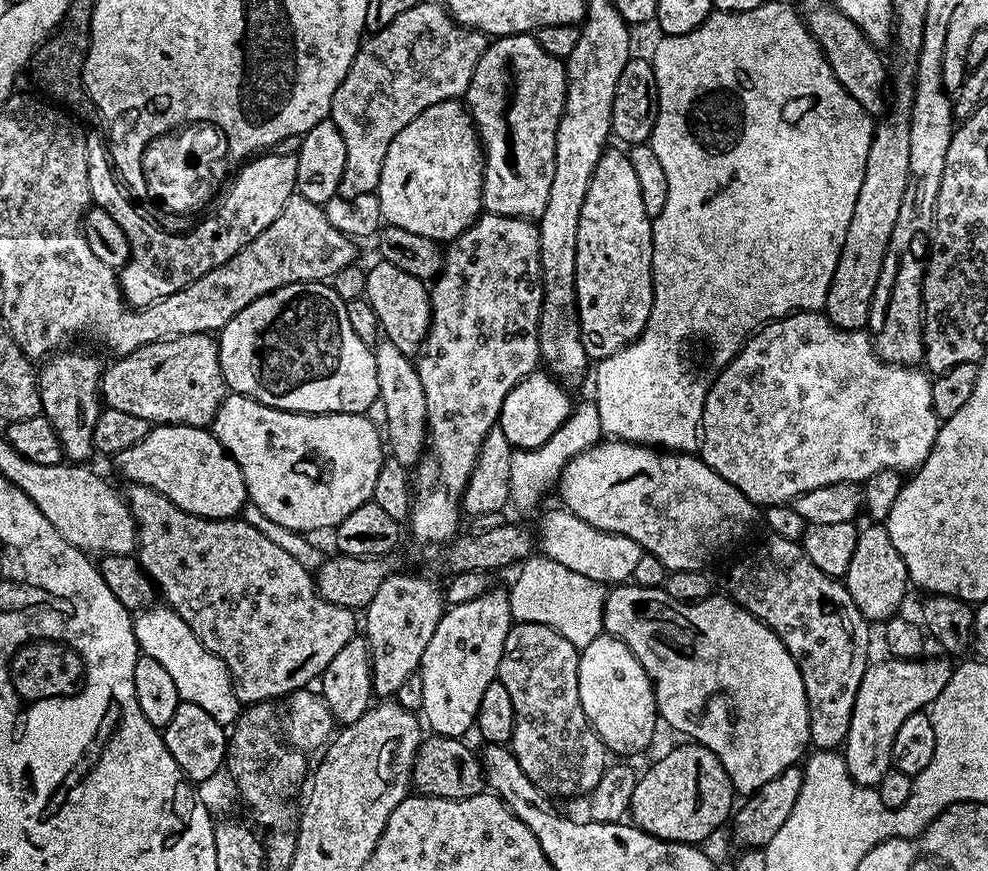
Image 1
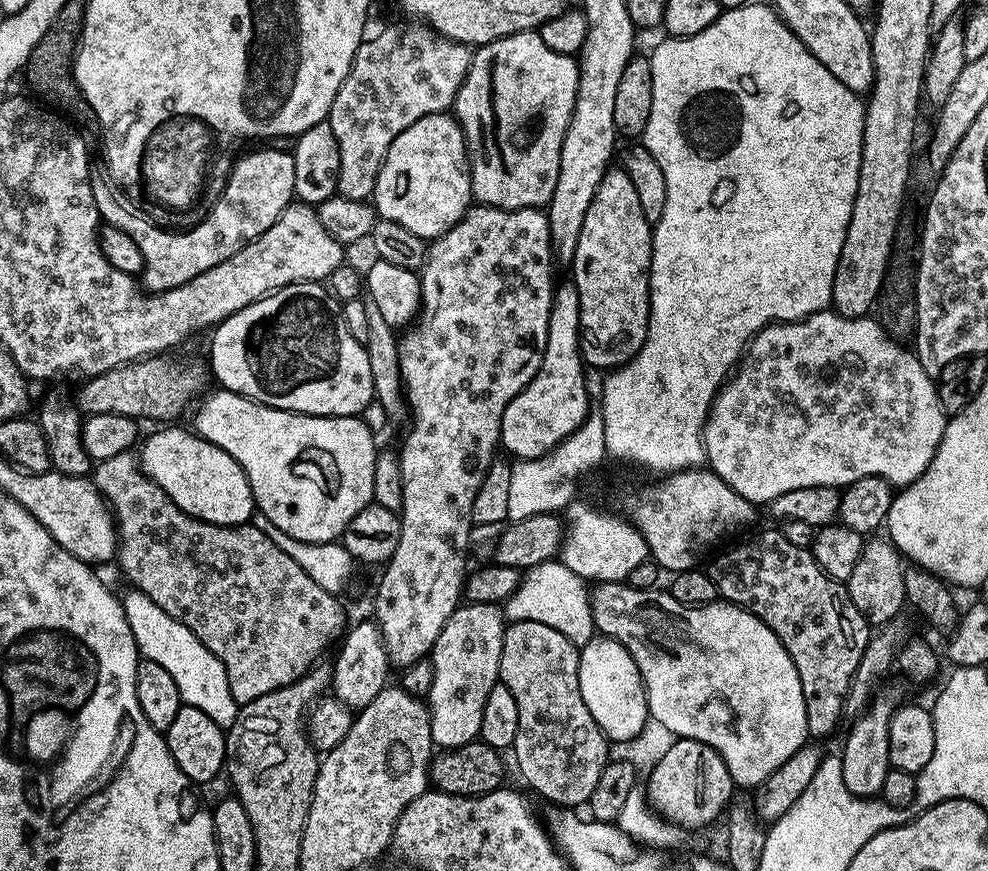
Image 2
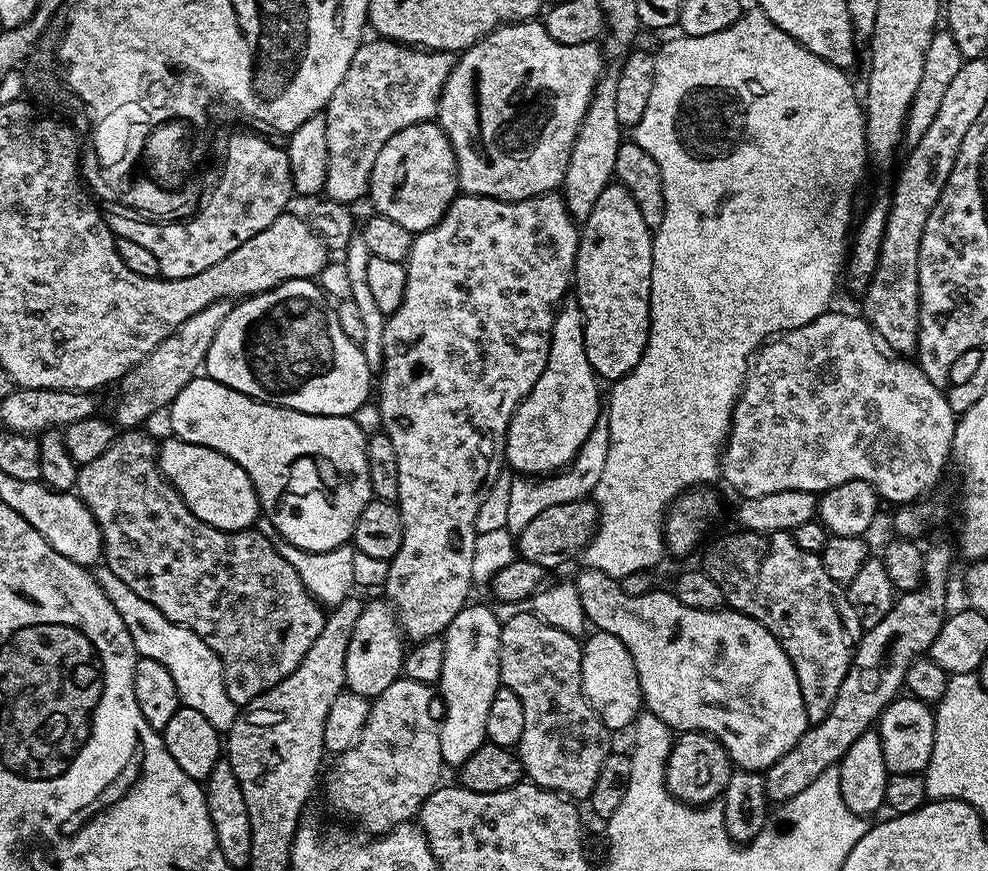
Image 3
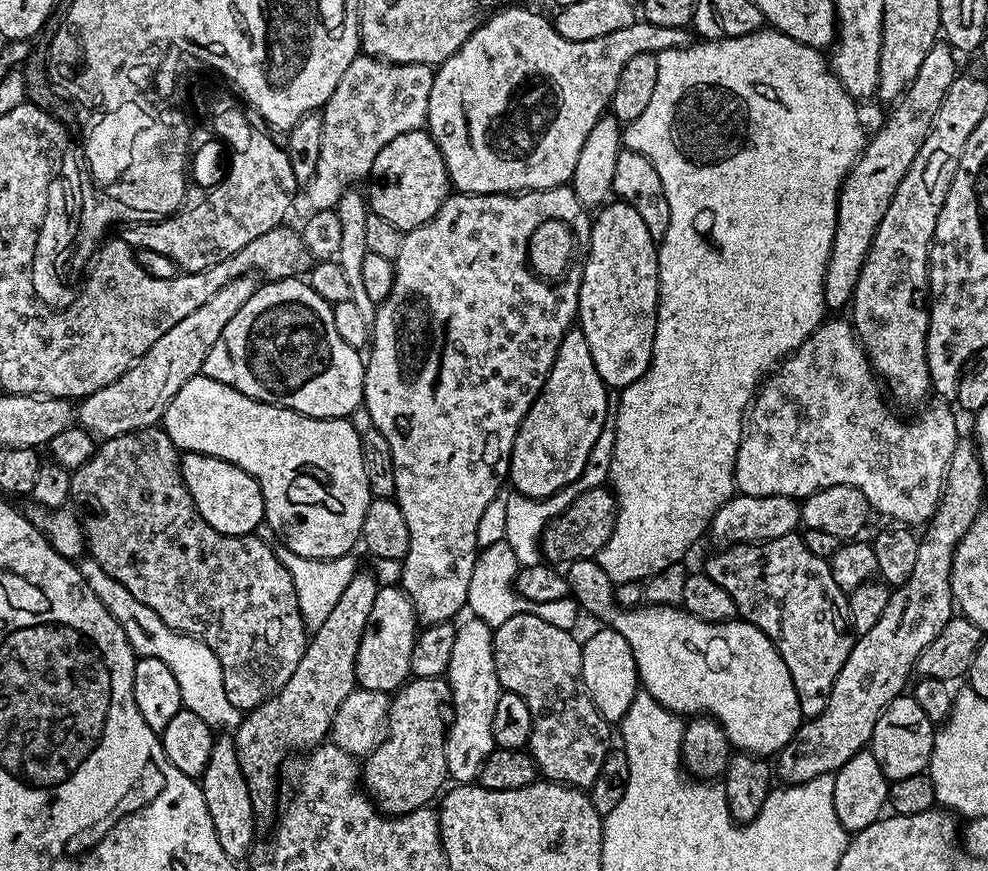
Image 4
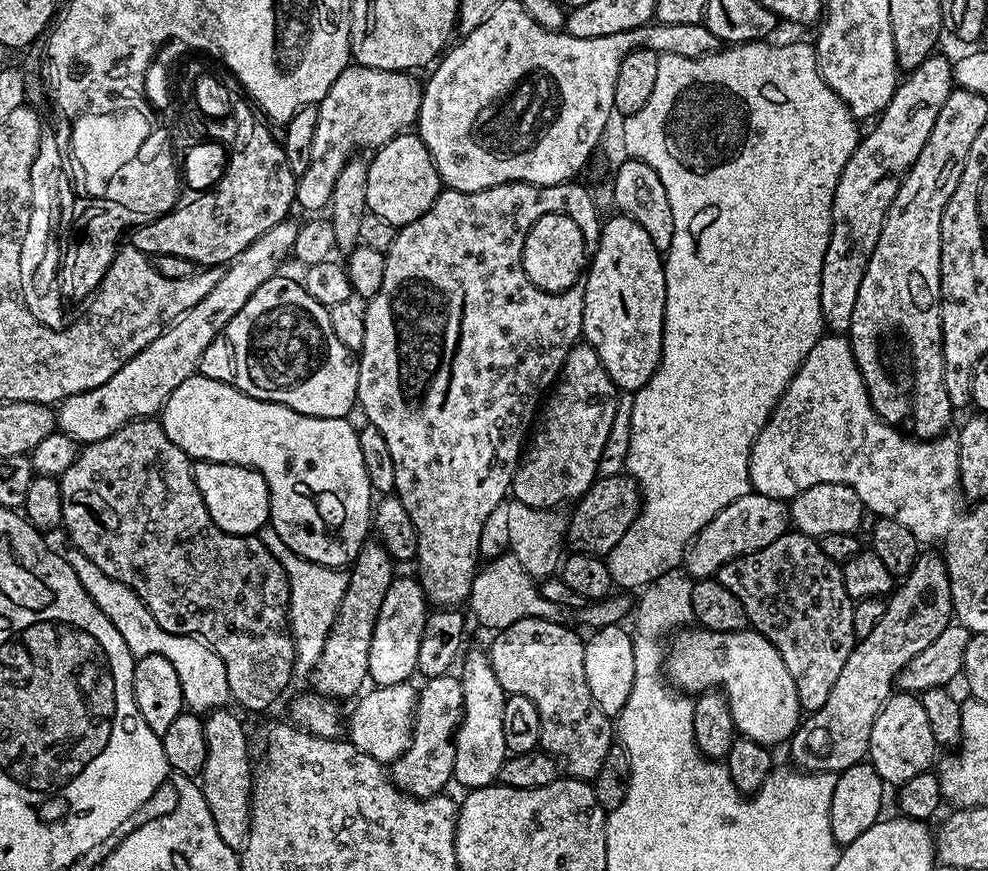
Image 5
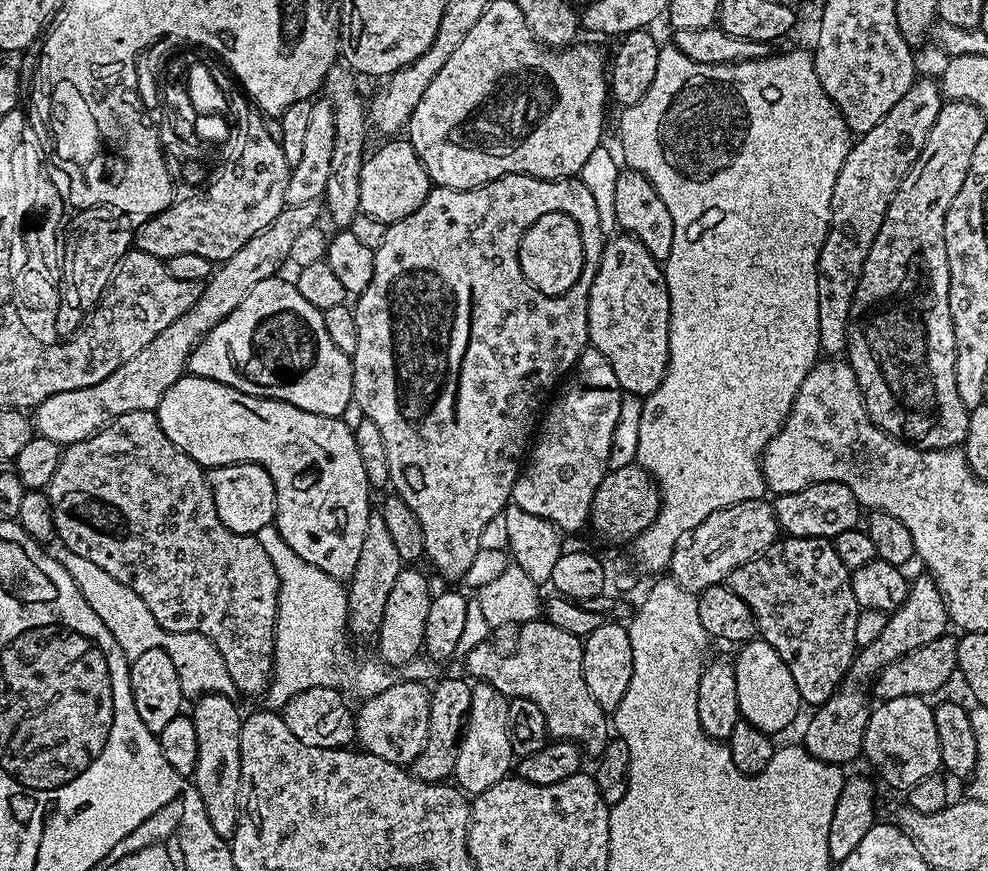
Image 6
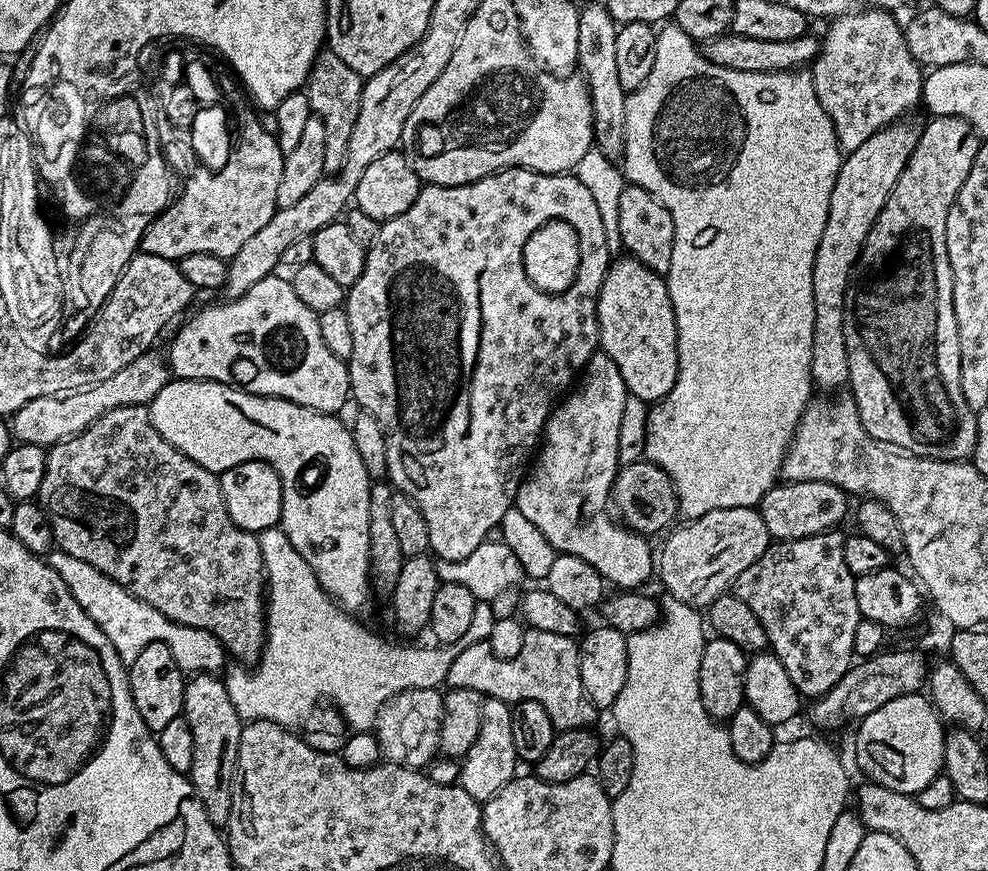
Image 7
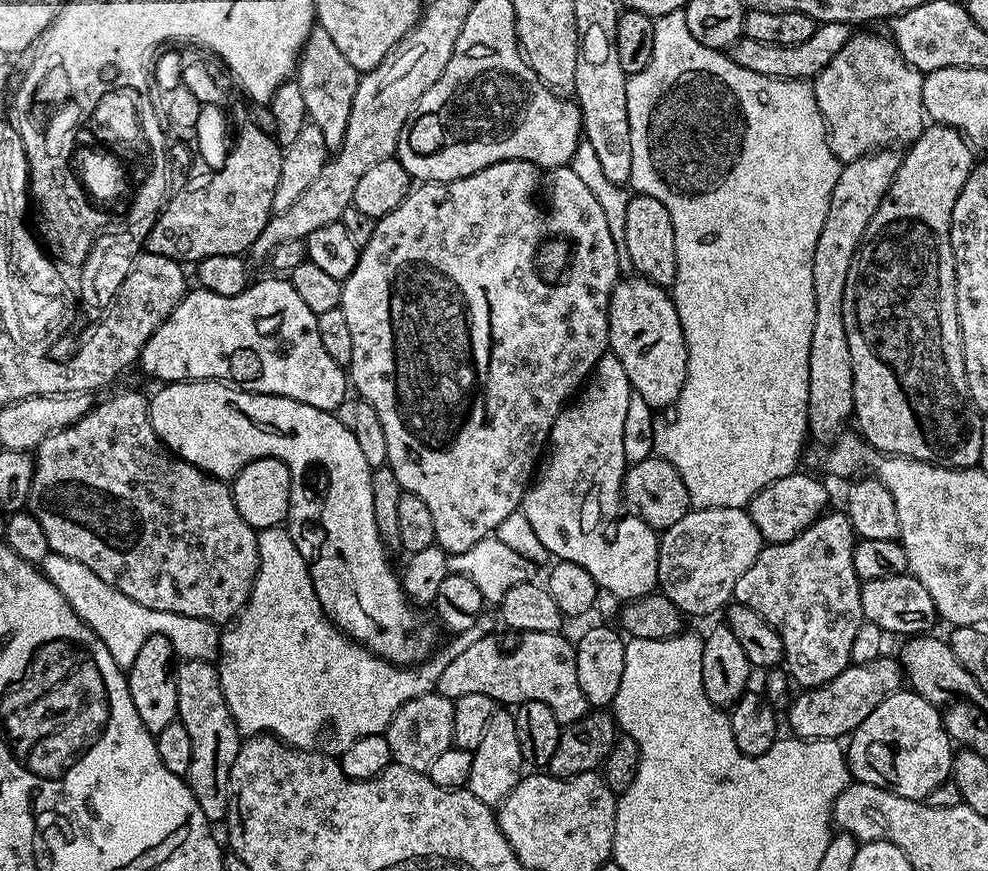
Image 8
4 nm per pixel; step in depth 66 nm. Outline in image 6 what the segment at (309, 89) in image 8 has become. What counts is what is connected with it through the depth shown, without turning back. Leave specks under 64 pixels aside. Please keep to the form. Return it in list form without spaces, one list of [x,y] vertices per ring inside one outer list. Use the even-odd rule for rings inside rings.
[[[335,64],[324,75],[323,99],[328,101],[334,114],[334,154],[330,158],[330,178],[326,178],[326,190],[322,197],[326,216],[340,230],[351,229],[360,210],[360,175],[366,159],[364,152],[364,128],[366,132],[366,100],[360,97],[357,77],[345,65]]]

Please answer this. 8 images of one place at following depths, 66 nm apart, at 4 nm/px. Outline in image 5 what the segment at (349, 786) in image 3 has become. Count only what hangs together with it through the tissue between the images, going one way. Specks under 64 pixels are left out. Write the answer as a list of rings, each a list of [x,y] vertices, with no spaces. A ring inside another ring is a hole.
[[[459,675],[433,676],[418,688],[416,714],[412,717],[412,740],[408,749],[390,764],[392,783],[412,796],[438,796],[454,777],[454,743],[456,729],[464,717],[462,684]]]

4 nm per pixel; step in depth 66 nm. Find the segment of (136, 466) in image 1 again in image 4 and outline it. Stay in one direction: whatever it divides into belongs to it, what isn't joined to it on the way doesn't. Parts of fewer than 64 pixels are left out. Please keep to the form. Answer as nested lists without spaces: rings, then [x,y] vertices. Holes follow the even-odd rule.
[[[185,452],[180,458],[180,473],[190,498],[194,498],[194,506],[198,506],[198,514],[214,530],[227,536],[247,536],[265,523],[262,490],[256,479],[237,464],[205,452]]]

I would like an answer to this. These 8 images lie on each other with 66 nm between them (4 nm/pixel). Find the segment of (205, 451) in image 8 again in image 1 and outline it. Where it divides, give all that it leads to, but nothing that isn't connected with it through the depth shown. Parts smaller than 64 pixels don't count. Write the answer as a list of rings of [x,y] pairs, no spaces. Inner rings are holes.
[[[228,394],[220,403],[210,431],[242,470],[250,503],[258,506],[258,510],[262,510],[262,514],[267,514],[273,522],[278,522],[278,526],[305,534],[320,532],[323,528],[334,530],[346,514],[354,514],[358,506],[369,503],[374,494],[378,470],[386,458],[381,429],[370,422],[367,415],[359,412],[283,412],[259,404],[250,396]]]

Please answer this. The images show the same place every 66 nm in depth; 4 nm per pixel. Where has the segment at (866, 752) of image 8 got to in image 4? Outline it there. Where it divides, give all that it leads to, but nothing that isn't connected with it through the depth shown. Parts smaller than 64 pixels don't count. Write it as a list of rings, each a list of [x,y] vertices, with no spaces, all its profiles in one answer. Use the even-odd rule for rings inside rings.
[[[911,694],[895,696],[882,710],[878,722],[874,726],[874,734],[870,745],[871,752],[878,760],[882,774],[889,782],[898,778],[910,778],[910,774],[924,772],[932,757],[932,747],[936,741],[937,729],[926,718],[922,706],[918,706]]]

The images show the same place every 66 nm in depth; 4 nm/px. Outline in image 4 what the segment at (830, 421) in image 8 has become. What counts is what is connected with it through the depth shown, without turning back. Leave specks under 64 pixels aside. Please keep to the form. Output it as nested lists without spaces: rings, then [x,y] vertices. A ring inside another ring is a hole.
[[[938,42],[932,47],[930,54],[926,54],[926,59],[922,61],[914,82],[910,82],[910,86],[900,95],[899,100],[891,105],[892,113],[889,114],[888,121],[873,136],[871,133],[863,152],[856,159],[856,165],[840,187],[834,246],[830,250],[824,279],[825,309],[847,309],[851,305],[858,278],[862,274],[862,266],[867,262],[868,252],[872,249],[874,234],[902,178],[906,178],[910,162],[918,158],[918,150],[922,150],[922,142],[926,142],[926,134],[930,134],[934,114],[938,114],[942,98],[946,98],[950,82],[954,82],[958,75],[956,59],[957,53],[948,43]]]

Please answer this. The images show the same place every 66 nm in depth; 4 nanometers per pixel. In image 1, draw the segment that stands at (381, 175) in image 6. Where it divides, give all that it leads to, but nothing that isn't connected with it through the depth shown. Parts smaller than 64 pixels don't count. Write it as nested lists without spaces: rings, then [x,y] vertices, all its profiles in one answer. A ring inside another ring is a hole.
[[[459,99],[443,100],[434,106],[426,106],[426,110],[422,110],[422,114],[418,114],[418,118],[414,118],[410,122],[410,126],[402,126],[402,130],[398,130],[398,134],[394,134],[394,142],[390,142],[390,150],[386,150],[386,162],[382,162],[382,178],[378,189],[380,215],[393,228],[410,230],[410,234],[422,234],[437,242],[451,242],[457,236],[461,236],[482,215],[484,206],[484,199],[482,198],[483,181],[484,154],[480,143],[480,133],[476,130],[476,123],[472,121],[472,113]]]

